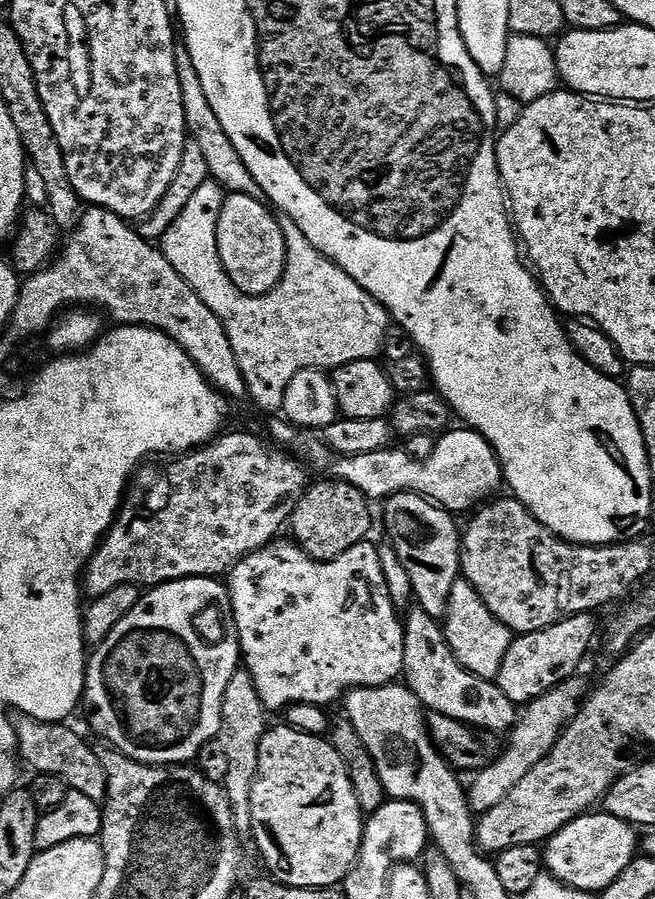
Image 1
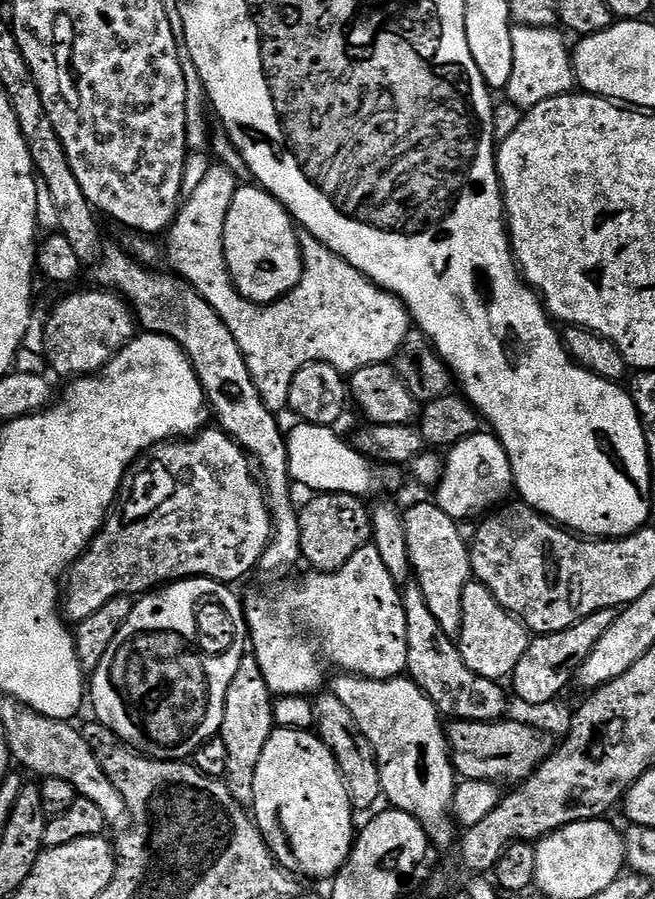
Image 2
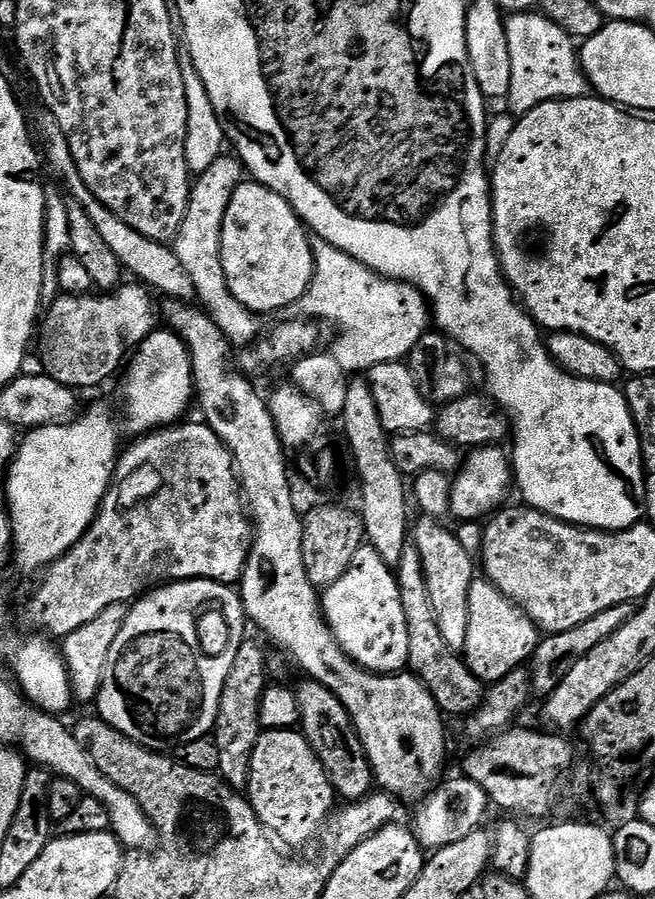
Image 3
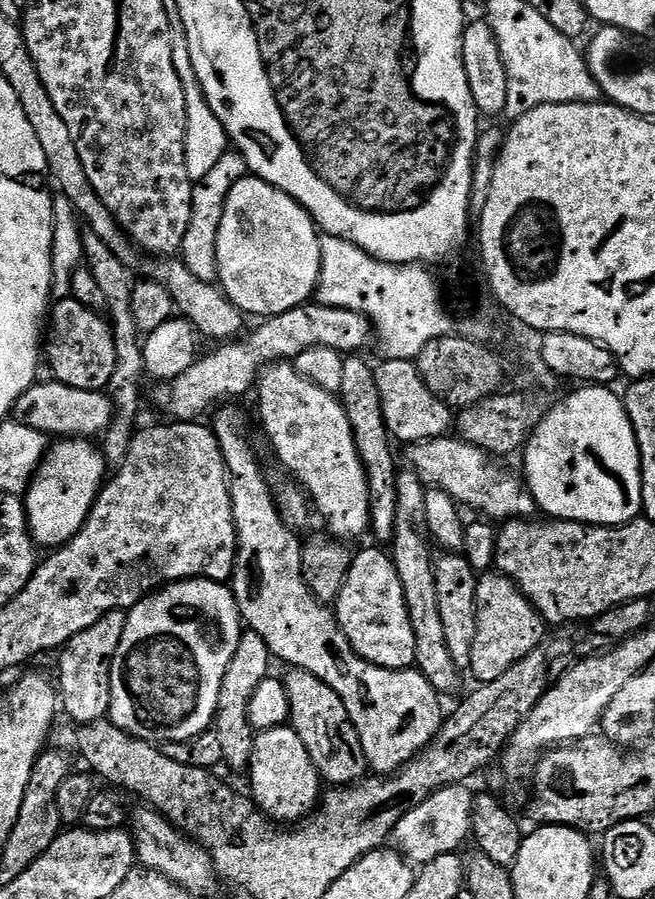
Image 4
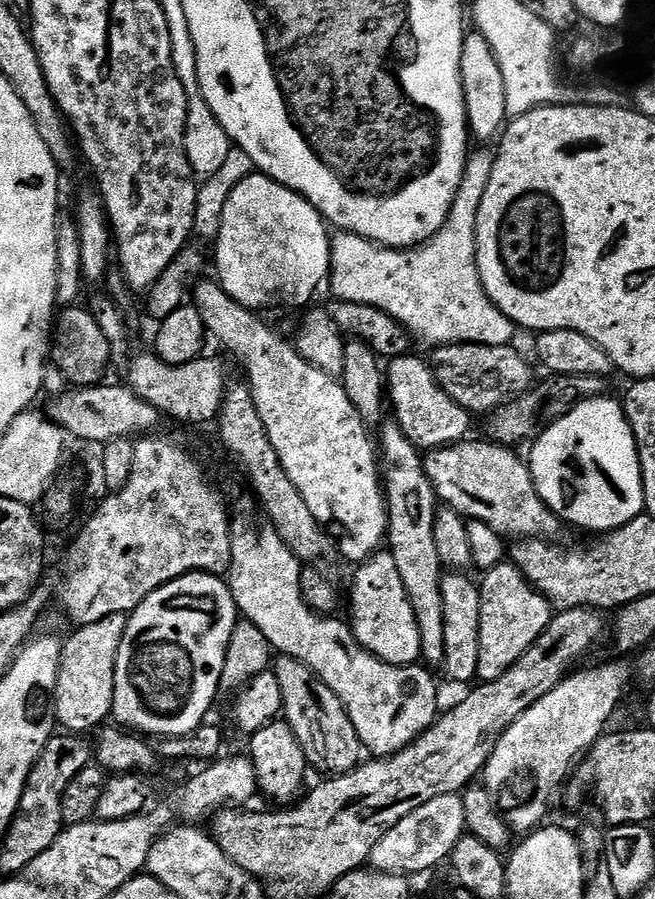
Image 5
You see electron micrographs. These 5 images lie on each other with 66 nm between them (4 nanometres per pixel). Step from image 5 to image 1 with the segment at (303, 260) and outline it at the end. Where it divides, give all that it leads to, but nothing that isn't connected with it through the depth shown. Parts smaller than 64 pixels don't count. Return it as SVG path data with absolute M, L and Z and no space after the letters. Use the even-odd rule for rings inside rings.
M236 192L225 195L218 218L217 246L226 274L248 296L265 296L282 278L287 243L277 213L263 199Z

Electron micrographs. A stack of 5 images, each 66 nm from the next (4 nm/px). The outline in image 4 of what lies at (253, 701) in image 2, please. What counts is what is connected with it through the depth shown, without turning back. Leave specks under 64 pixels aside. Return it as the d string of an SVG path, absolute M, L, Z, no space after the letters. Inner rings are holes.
M251 630L241 631L238 648L234 650L234 658L230 658L230 666L226 666L226 674L222 678L222 690L218 690L218 706L214 730L222 742L222 758L227 767L247 769L252 762L252 751L256 741L256 732L250 726L250 698L254 690L269 679L268 667L274 664L274 657L266 646L266 642L258 633Z

